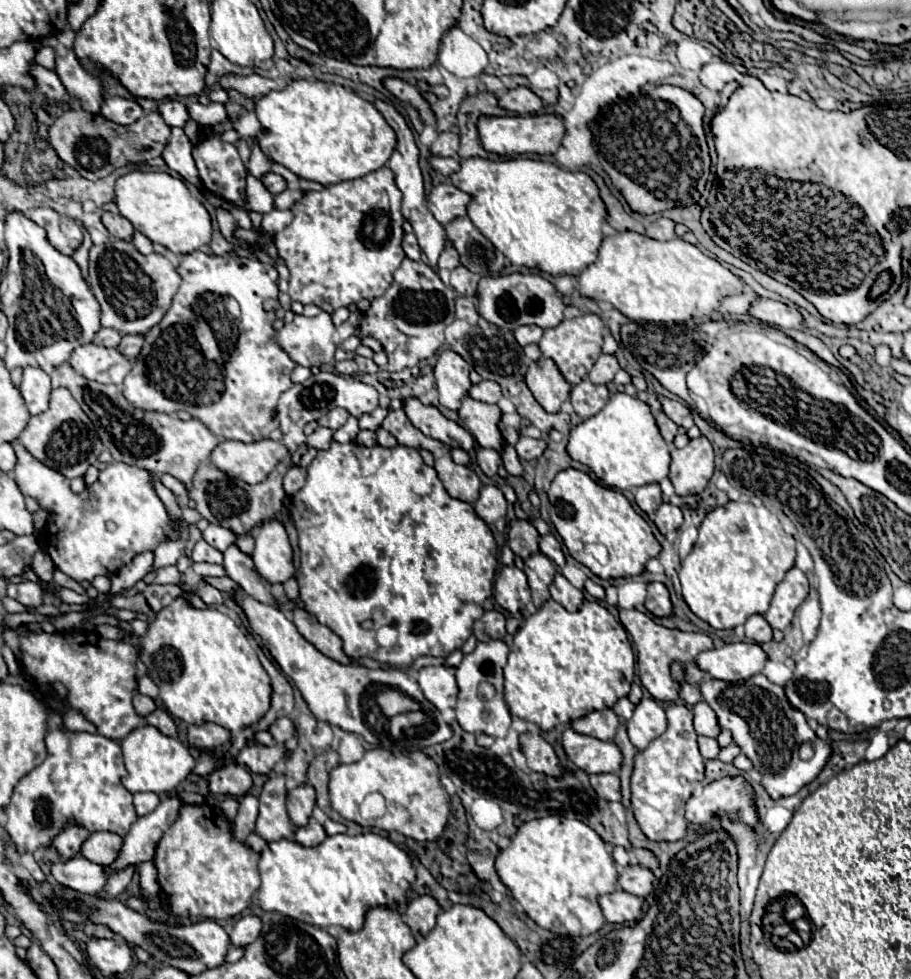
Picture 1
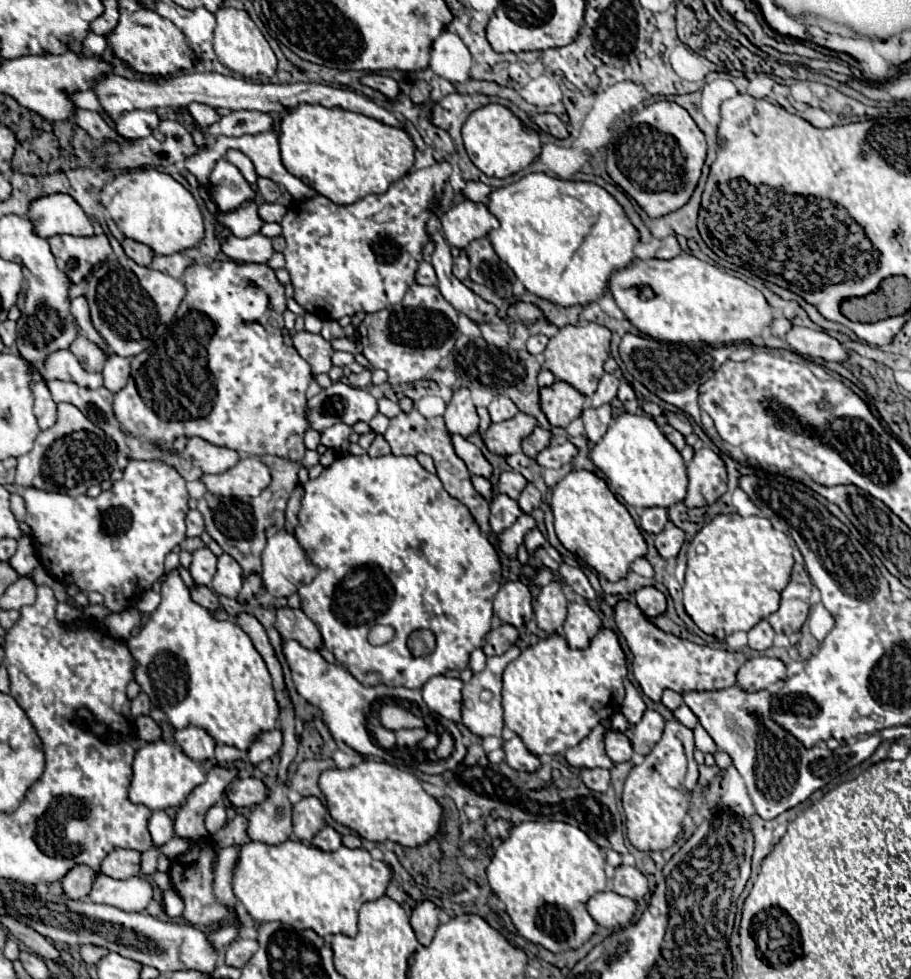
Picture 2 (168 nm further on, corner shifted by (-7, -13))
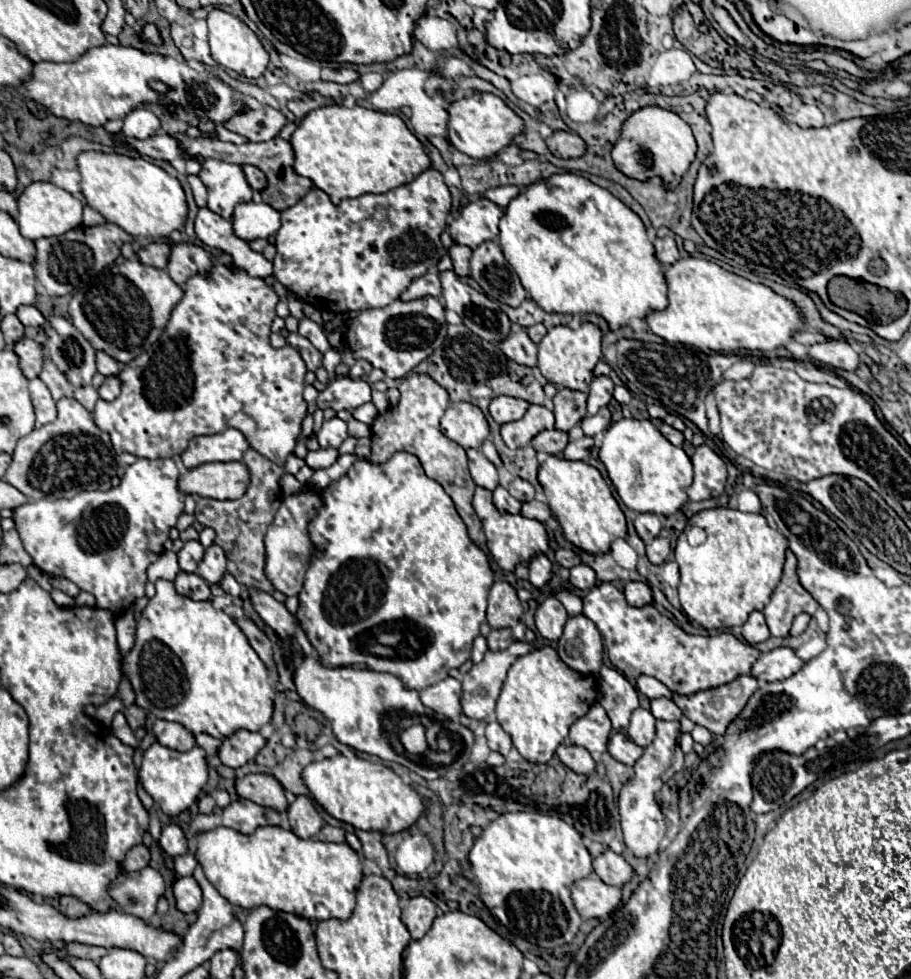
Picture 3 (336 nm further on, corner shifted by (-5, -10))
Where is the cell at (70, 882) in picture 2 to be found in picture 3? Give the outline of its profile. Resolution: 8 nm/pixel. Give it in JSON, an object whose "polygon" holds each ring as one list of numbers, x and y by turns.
{"polygon":[[60,896,60,912,66,916,84,916,90,912,90,908,76,896]]}

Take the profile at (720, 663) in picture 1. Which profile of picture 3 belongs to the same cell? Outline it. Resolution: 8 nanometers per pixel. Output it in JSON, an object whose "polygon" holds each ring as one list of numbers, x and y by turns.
{"polygon":[[776,648,768,654,762,654,752,670,750,676,756,680,764,682,776,682,776,680,786,680,792,674,796,674,802,668,802,660,794,654,792,648]]}

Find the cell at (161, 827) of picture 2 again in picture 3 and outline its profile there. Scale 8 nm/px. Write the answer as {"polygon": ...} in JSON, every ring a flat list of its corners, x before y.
{"polygon":[[166,824,162,826,162,834,160,834,160,846,166,854,170,854,172,858,178,854,184,854,188,850,188,842,184,838,184,832,180,826,176,824]]}

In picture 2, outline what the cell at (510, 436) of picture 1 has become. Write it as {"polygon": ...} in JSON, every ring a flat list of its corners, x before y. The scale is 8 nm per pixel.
{"polygon":[[536,426,532,434,522,441,523,452,531,458,534,458,538,451,548,447,550,443,550,431,544,431,542,427]]}

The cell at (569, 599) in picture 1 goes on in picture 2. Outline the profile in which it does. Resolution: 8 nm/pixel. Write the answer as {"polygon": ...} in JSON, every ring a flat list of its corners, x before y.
{"polygon":[[586,603,568,605,568,617,562,631,568,647,586,649,600,627,602,627,600,617]]}

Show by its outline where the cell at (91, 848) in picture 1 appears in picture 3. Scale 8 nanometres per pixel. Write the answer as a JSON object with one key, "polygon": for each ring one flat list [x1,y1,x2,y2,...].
{"polygon":[[138,844,138,846,134,846,134,848,128,850,126,858,120,862,120,870,122,872,142,870,142,868,148,866,148,860,150,860,150,850,144,844]]}

